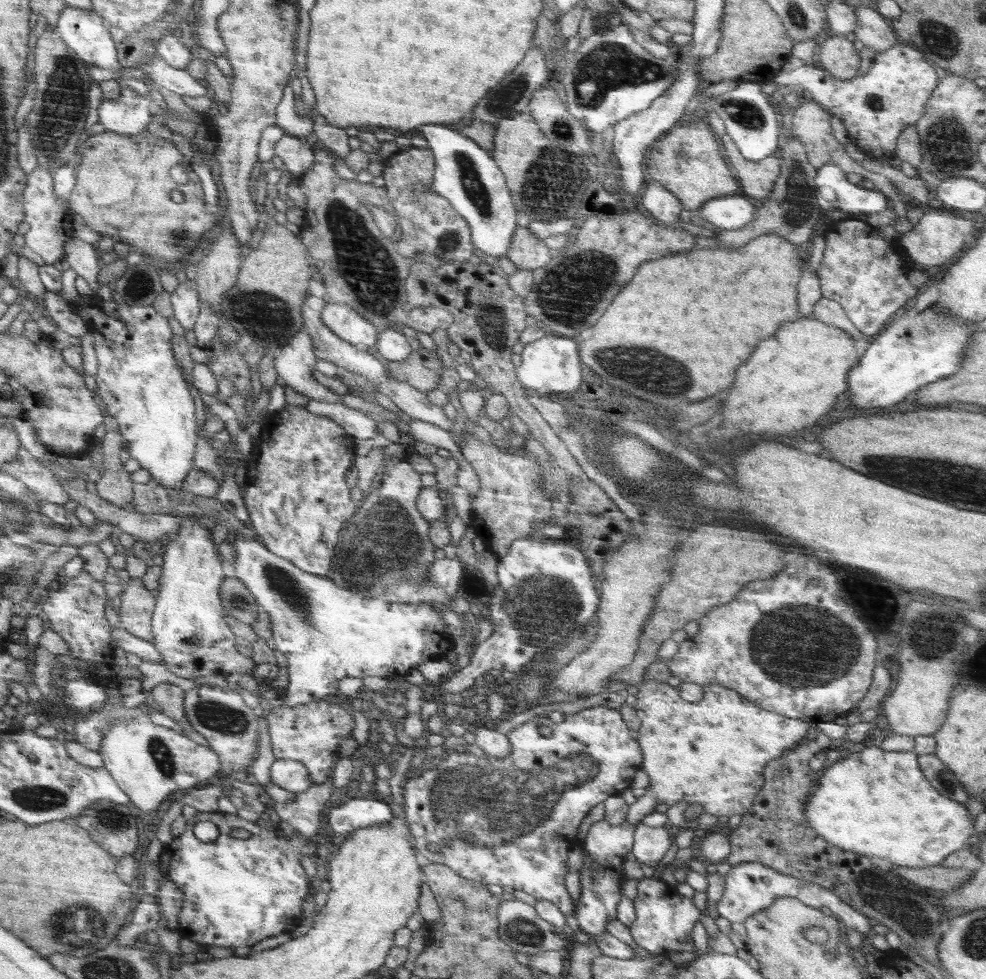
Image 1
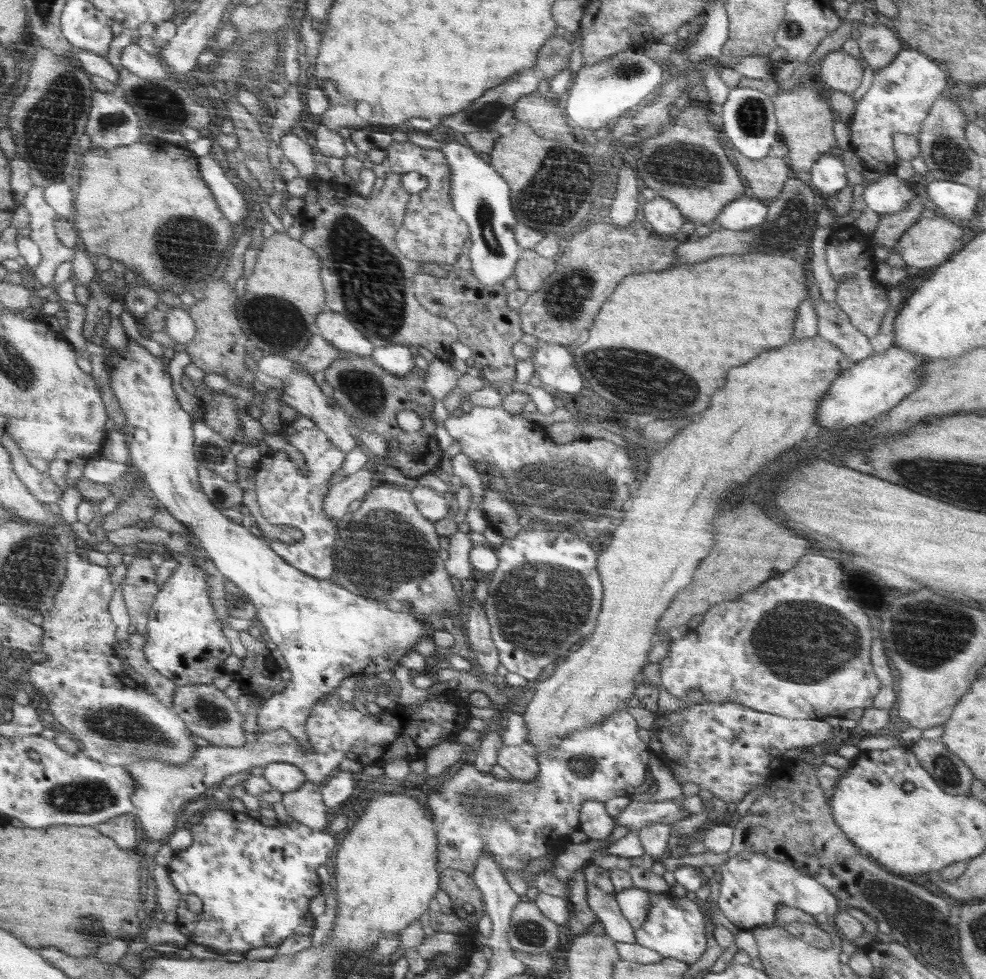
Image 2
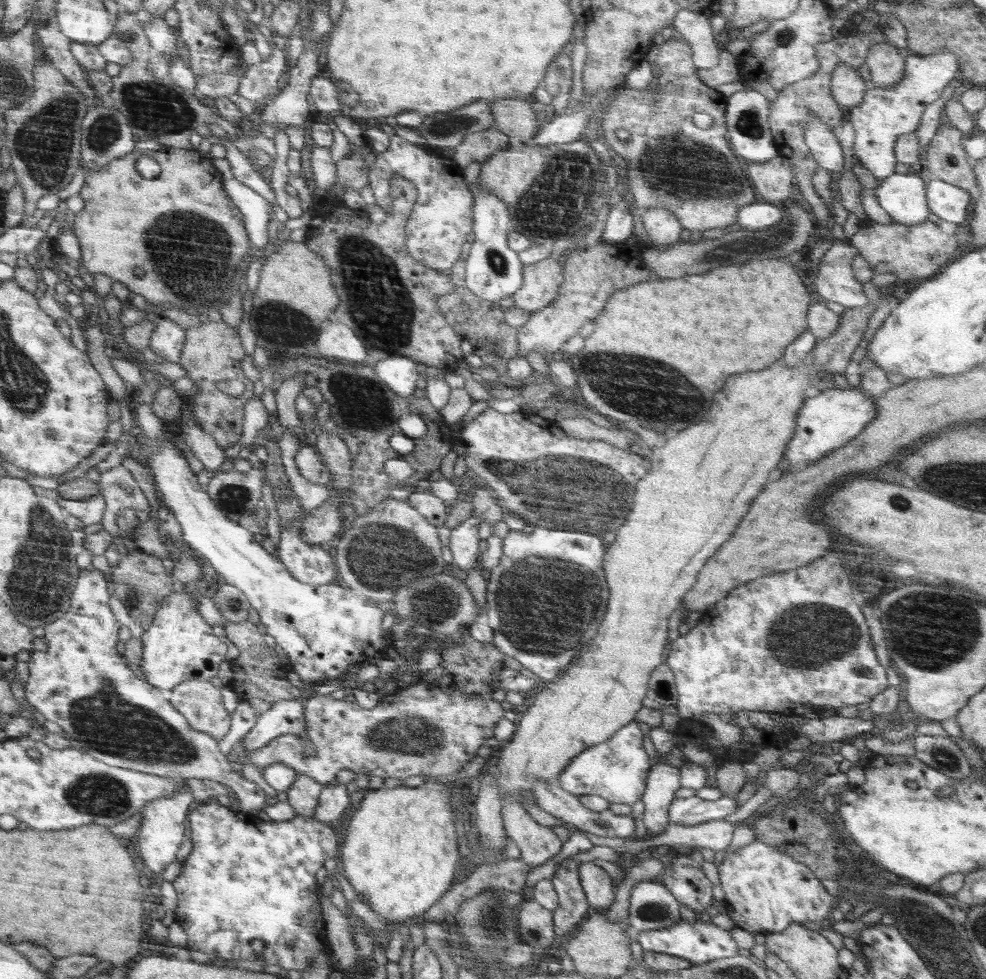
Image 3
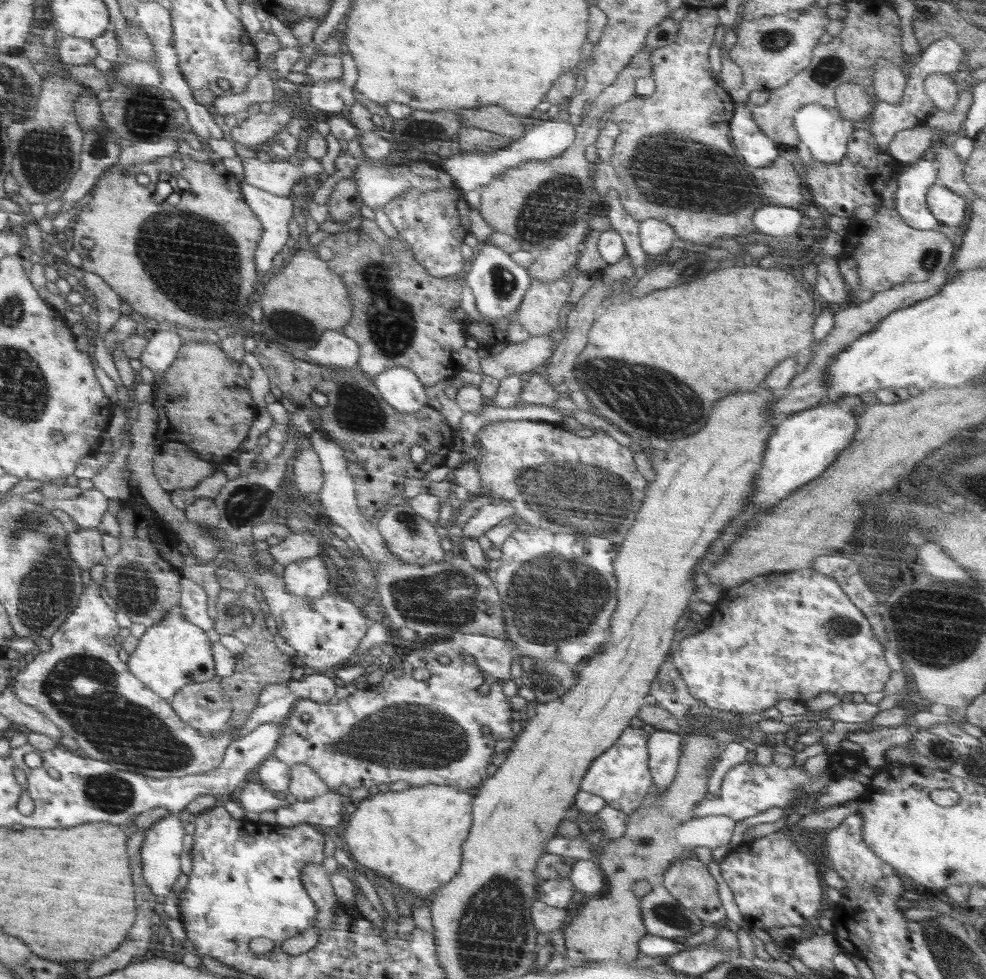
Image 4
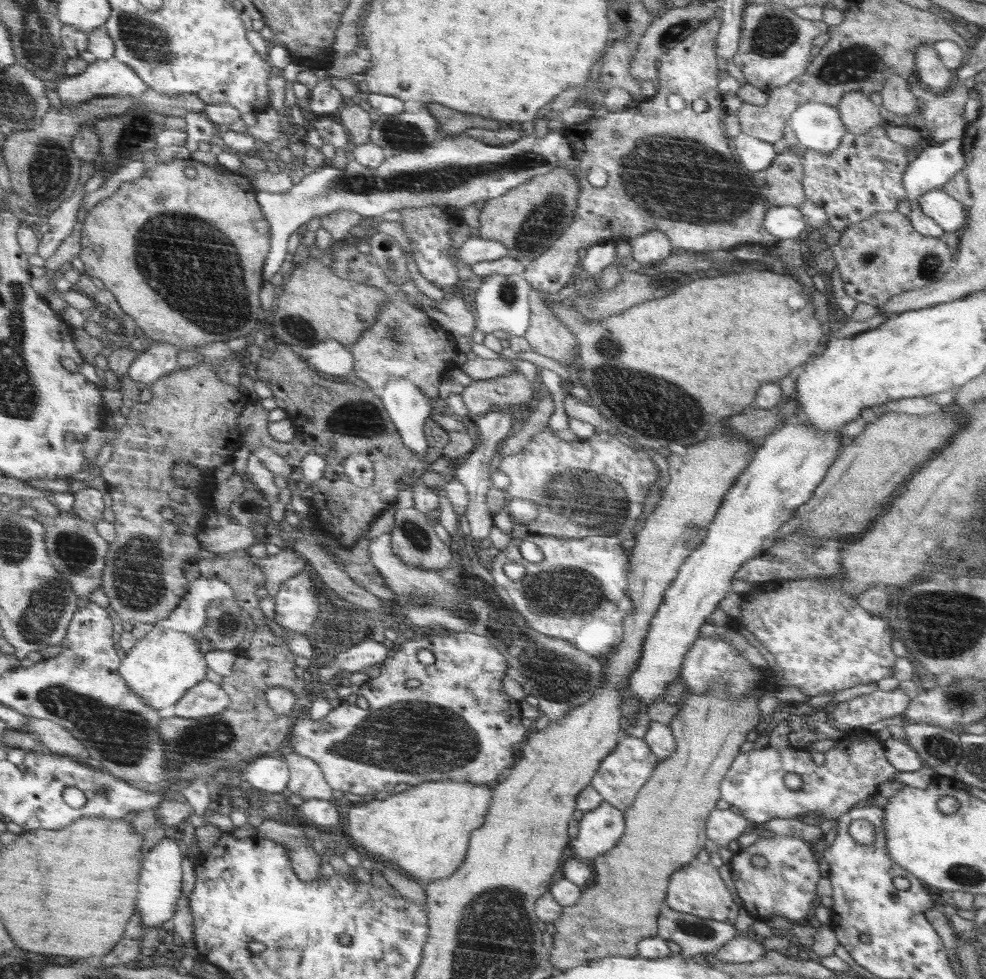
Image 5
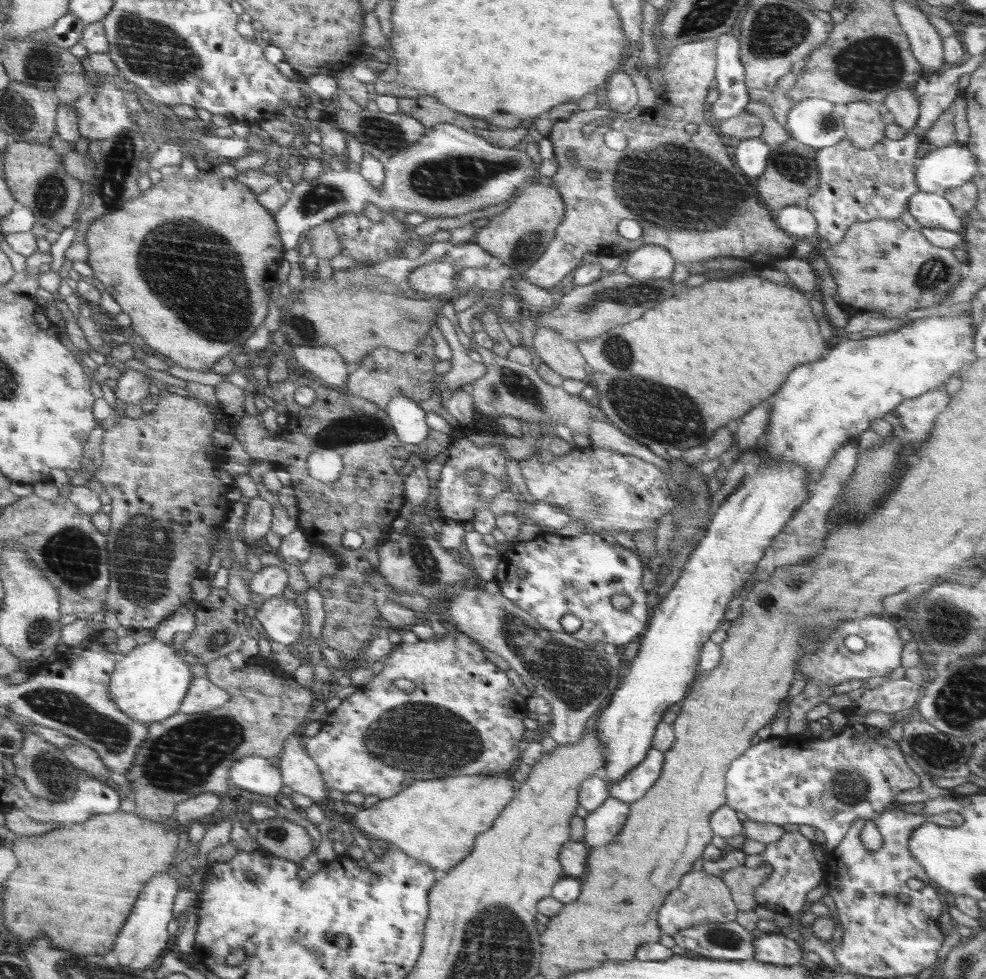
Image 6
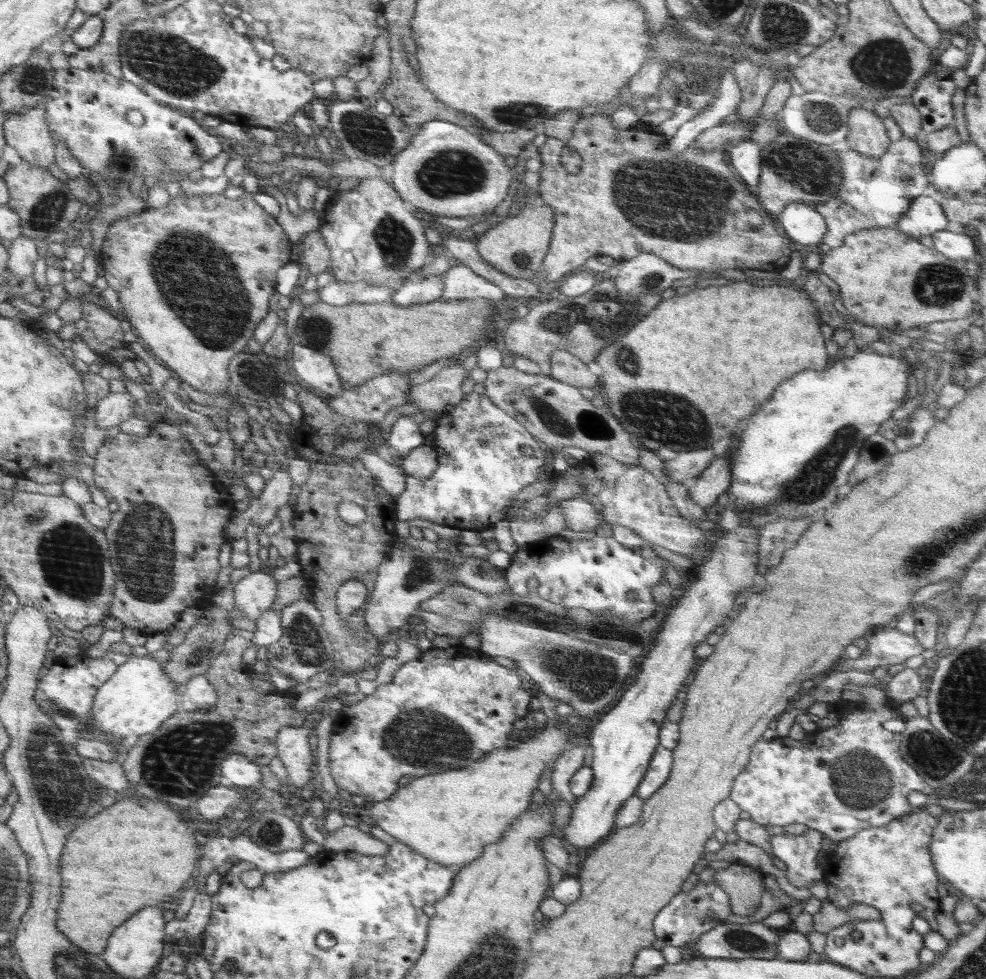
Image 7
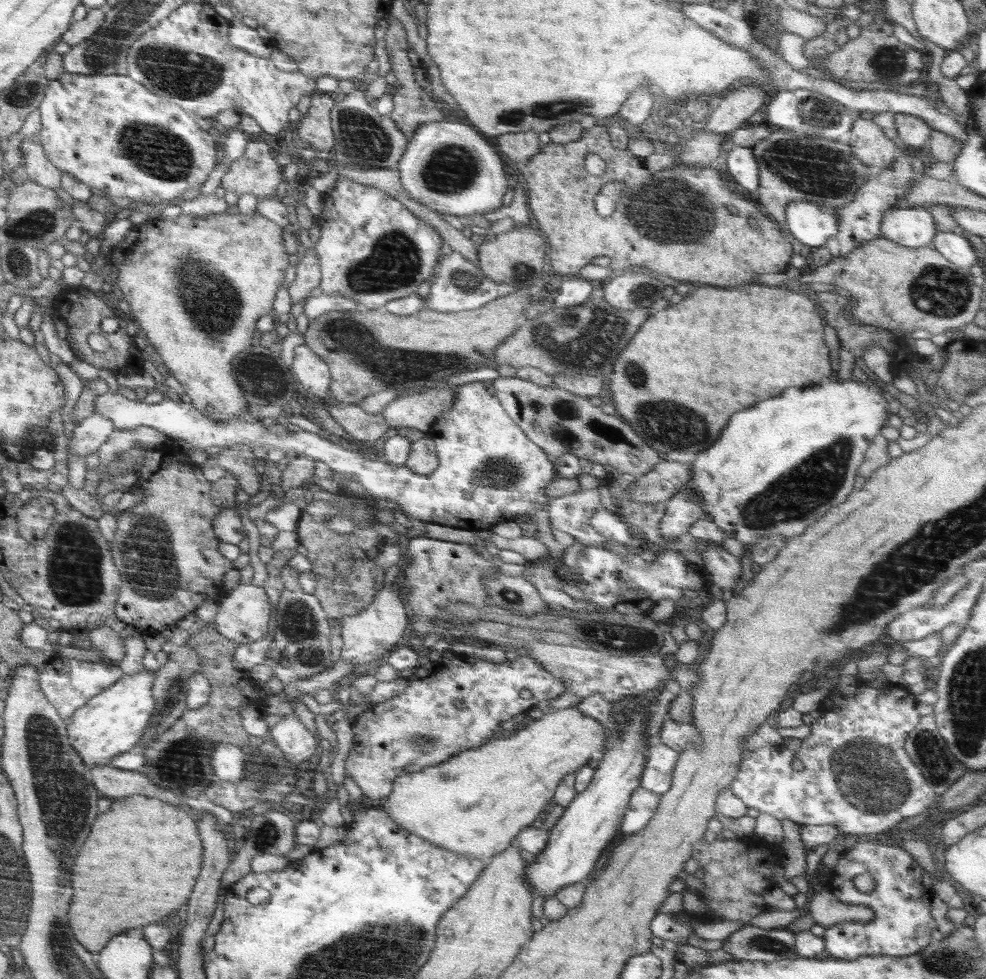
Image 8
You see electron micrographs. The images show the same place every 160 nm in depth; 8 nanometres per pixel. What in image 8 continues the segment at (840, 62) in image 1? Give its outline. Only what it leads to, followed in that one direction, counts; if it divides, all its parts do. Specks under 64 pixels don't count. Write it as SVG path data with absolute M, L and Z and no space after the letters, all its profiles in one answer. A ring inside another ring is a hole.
M856 116L851 131L846 140L860 162L880 170L893 164L900 149L872 119Z

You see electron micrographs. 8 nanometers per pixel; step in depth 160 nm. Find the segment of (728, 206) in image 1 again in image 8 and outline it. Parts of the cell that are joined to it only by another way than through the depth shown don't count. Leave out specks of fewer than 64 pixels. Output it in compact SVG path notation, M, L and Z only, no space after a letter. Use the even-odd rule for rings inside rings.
M808 201L791 203L785 211L786 228L807 246L822 247L838 234L836 209Z

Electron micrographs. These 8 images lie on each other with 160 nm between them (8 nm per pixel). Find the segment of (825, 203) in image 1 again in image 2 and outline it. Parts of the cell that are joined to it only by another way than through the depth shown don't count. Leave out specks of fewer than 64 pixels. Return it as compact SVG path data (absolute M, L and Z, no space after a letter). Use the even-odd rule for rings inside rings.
M822 153L812 165L809 184L822 198L834 196L847 185L846 171L840 157ZM893 172L866 186L863 196L867 207L880 216L900 212L918 198L905 180Z

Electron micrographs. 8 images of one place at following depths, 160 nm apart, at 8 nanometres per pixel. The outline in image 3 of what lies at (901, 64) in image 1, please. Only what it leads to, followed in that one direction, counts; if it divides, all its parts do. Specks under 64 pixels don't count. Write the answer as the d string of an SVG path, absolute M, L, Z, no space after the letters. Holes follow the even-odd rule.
M946 47L941 48L941 52L924 56L908 53L905 59L903 77L898 84L890 88L868 87L863 101L849 111L846 119L852 122L854 126L854 150L859 158L859 163L868 168L878 181L895 173L894 168L897 160L894 145L896 139L901 134L911 133L917 130L918 126L920 126L920 120L922 120L922 114L924 114L926 106L940 98L942 90L946 88L948 82L950 82L952 78L959 76L958 72L962 69L962 66L955 52Z

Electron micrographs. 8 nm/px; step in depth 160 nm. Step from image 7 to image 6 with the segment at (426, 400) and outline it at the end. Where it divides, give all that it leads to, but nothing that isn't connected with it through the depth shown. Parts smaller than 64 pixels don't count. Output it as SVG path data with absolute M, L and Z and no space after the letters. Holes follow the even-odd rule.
M442 313L437 314L436 322L452 351L452 368L449 372L437 376L433 388L445 390L458 387L460 390L464 384L471 384L481 377L486 372L486 367L484 363L469 358L468 351L460 343L455 328L447 317Z

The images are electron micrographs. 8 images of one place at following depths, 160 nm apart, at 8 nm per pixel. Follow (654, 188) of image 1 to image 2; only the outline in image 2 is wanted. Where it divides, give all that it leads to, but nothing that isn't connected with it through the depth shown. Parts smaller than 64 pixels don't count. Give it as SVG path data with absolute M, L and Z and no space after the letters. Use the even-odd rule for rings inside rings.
M656 195L647 201L642 208L644 218L650 223L654 232L662 236L678 236L685 218L667 198Z

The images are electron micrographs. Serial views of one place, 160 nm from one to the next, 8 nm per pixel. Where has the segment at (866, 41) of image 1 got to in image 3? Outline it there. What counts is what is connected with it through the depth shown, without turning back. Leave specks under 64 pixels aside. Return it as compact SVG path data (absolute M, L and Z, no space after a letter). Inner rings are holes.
M877 42L870 47L865 56L865 63L870 72L870 86L876 88L890 88L902 80L905 69L906 56L894 45Z

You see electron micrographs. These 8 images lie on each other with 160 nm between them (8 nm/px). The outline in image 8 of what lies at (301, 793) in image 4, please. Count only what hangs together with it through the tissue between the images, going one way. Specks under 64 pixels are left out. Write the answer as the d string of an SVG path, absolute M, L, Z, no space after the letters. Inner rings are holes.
M295 713L278 720L269 732L270 738L293 768L306 760L315 760L319 753L318 737L300 722Z

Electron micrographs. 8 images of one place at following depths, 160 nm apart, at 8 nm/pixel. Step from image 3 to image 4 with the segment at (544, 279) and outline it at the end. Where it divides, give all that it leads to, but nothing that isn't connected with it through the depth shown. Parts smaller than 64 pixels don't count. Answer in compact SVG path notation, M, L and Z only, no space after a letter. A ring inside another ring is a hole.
M533 279L529 291L525 292L521 306L517 308L516 320L529 332L529 336L542 336L543 334L552 334L558 330L558 314L567 302L571 293L571 283L568 280L556 280L552 283L544 283Z

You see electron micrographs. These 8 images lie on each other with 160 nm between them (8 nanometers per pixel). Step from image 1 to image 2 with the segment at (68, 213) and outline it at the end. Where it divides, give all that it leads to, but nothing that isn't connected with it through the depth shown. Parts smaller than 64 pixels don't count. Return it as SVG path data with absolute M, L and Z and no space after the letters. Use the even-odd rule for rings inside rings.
M33 187L26 193L22 207L26 208L30 216L28 238L38 246L41 262L32 269L31 278L36 278L44 286L44 293L49 291L53 284L56 269L62 262L73 260L74 251L63 246L56 236L55 220L57 214L46 203L43 197L44 188Z

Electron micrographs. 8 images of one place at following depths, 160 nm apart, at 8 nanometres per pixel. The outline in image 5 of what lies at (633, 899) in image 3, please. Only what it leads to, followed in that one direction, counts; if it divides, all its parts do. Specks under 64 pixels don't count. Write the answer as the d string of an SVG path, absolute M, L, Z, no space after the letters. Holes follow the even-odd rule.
M667 906L662 907L657 923L660 938L679 944L686 956L714 952L737 936L735 926L728 921L704 919Z

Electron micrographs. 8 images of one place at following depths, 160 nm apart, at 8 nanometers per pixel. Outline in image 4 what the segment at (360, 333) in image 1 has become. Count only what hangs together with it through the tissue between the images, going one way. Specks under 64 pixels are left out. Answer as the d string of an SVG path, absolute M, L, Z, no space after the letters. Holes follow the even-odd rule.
M338 330L325 331L317 344L306 351L308 360L322 366L352 366L361 358L359 343L344 332Z

